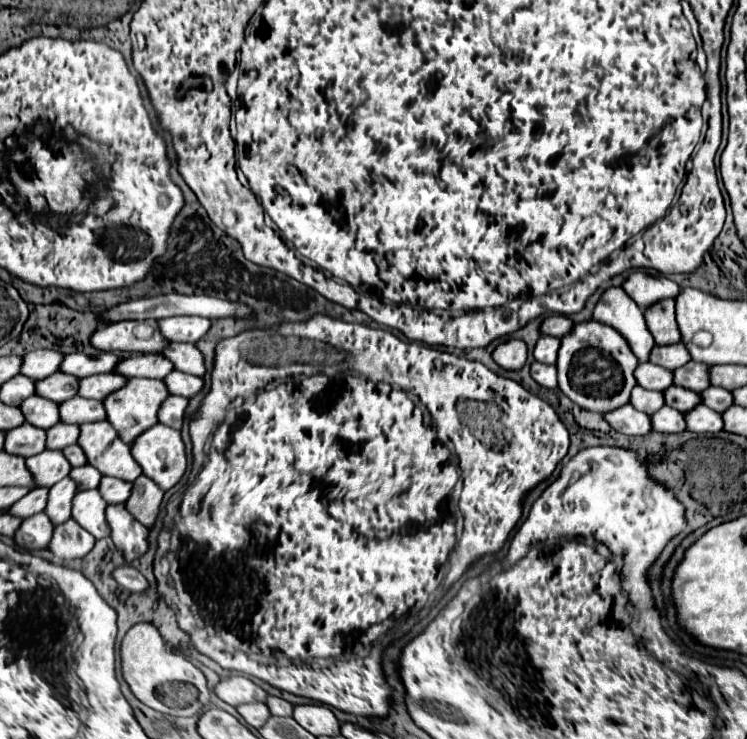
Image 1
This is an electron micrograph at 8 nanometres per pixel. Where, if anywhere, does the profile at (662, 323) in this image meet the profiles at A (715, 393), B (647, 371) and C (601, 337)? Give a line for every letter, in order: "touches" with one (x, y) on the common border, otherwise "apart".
A: apart
B: apart
C: apart

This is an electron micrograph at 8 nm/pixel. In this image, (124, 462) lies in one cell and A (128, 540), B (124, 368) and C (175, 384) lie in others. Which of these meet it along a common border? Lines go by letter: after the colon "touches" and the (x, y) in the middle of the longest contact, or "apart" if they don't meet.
A: apart
B: apart
C: apart

